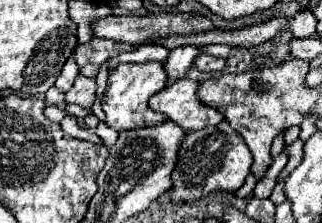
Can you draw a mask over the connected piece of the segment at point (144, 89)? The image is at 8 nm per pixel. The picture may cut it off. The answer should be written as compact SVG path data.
M121 63L107 81L105 97L103 97L103 111L105 111L105 123L113 127L115 131L129 131L129 129L141 129L141 127L155 127L159 123L165 123L167 117L163 113L155 113L149 109L149 97L161 91L167 85L167 73L161 63Z

